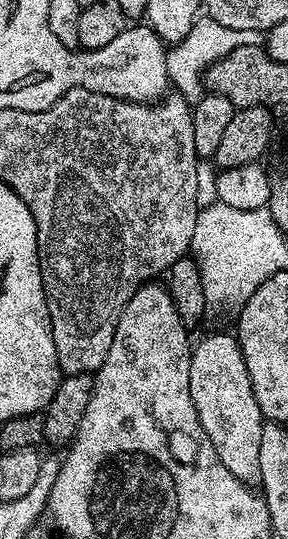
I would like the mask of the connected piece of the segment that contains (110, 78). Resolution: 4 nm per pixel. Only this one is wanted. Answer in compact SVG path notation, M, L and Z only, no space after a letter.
M128 25L114 41L101 48L101 61L69 69L69 85L114 99L127 99L131 103L152 104L164 98L169 91L166 73L167 50L163 40L152 27Z

